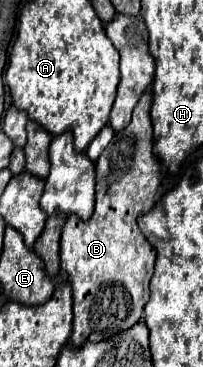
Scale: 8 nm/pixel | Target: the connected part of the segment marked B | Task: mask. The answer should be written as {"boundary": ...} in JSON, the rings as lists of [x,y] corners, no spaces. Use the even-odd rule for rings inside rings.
{"boundary":[[[146,90],[138,102],[138,106],[134,108],[134,114],[132,114],[132,120],[130,124],[122,130],[122,132],[116,132],[112,142],[108,144],[108,148],[100,154],[100,158],[96,160],[96,210],[92,214],[90,220],[82,221],[78,216],[70,215],[66,219],[64,228],[62,228],[62,240],[60,240],[60,278],[68,278],[70,284],[72,284],[72,298],[74,298],[74,330],[72,330],[72,342],[76,346],[82,346],[86,342],[100,342],[100,340],[106,340],[106,338],[112,338],[114,334],[122,332],[122,330],[128,330],[130,326],[134,326],[140,316],[142,316],[142,310],[150,298],[150,278],[152,278],[152,272],[154,272],[154,262],[156,262],[156,250],[154,246],[144,238],[144,234],[140,232],[138,224],[136,224],[136,216],[140,216],[142,212],[150,210],[156,202],[156,192],[158,192],[158,186],[160,186],[160,180],[162,180],[162,172],[160,172],[160,162],[154,154],[154,134],[152,134],[152,120],[150,120],[150,106],[152,106],[152,94]]]}

